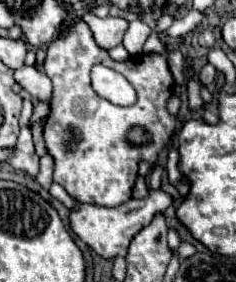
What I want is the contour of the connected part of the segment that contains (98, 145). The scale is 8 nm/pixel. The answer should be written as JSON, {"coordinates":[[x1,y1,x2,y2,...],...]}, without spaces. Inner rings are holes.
{"coordinates":[[79,21,69,35,57,37,49,43,43,71,53,81,53,99,45,123,45,145,49,155,55,159,53,181,63,185,71,197,107,207,115,207,131,199,131,189,137,181,137,163,141,159,155,163,177,123,177,119,165,109,175,83,167,63,167,55,171,51,171,45,167,45,161,55,141,53,123,63,113,61,109,53,95,43,85,21],[95,63,103,63,119,71,137,91,137,103,131,107,117,107,99,97,89,79,89,71],[133,127,141,127,147,133,147,145,133,145,127,139]]}

